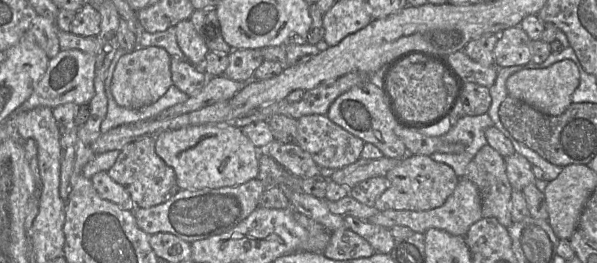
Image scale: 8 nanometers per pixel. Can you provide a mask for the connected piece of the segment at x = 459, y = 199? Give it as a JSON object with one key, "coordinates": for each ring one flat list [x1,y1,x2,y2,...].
{"coordinates":[[459,179,453,193,440,207,427,211,385,210,379,211,369,219,372,224,388,229,393,226,406,226,414,232,425,233,430,228,444,230,452,235,465,236,472,224,483,218,482,202,476,185,468,179]]}

